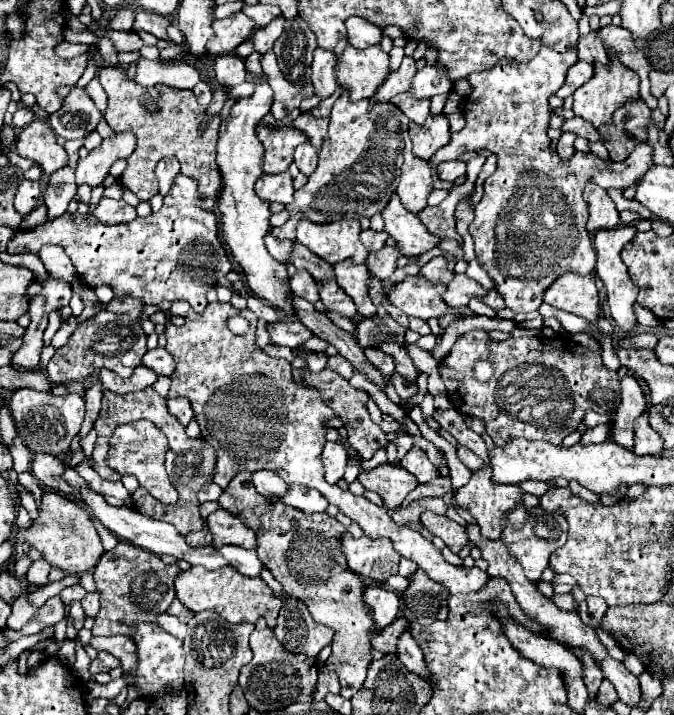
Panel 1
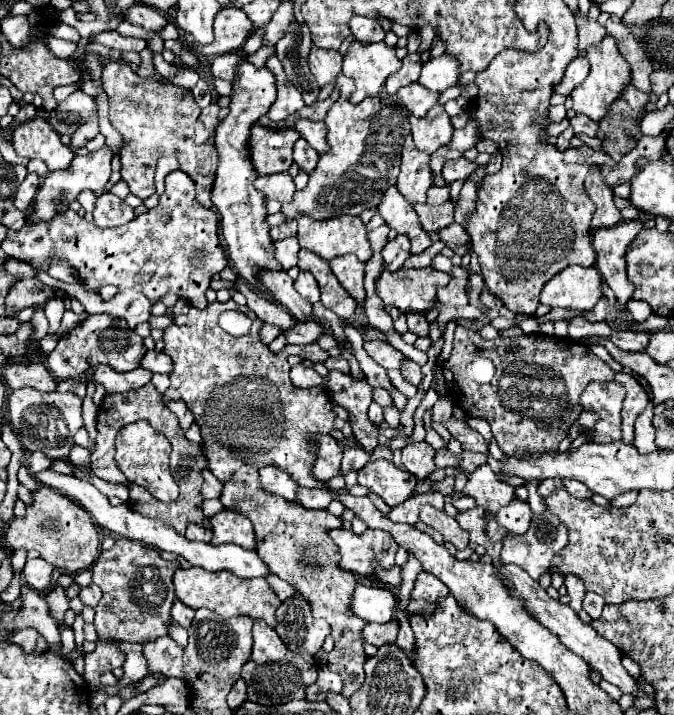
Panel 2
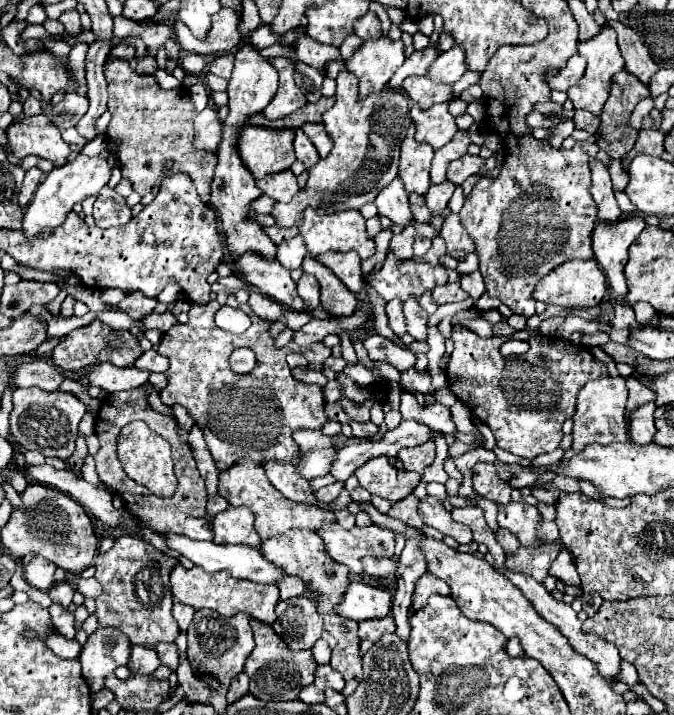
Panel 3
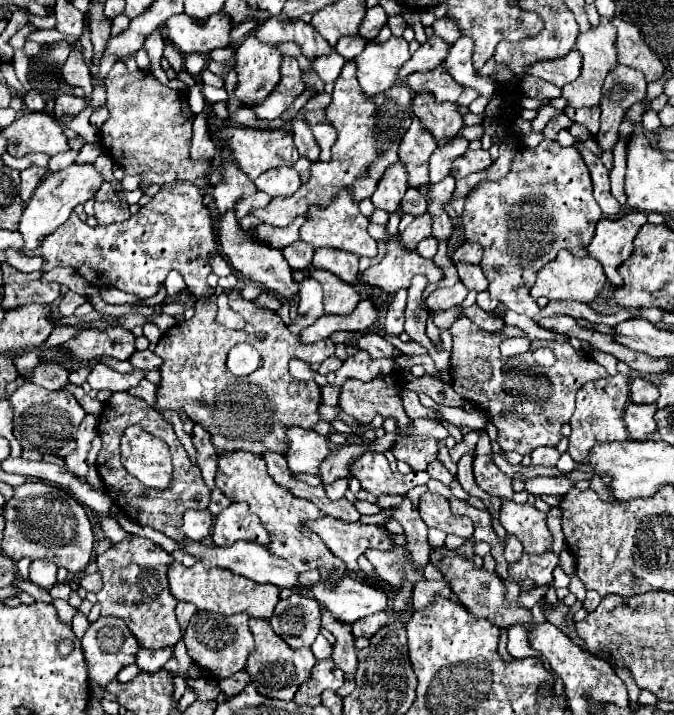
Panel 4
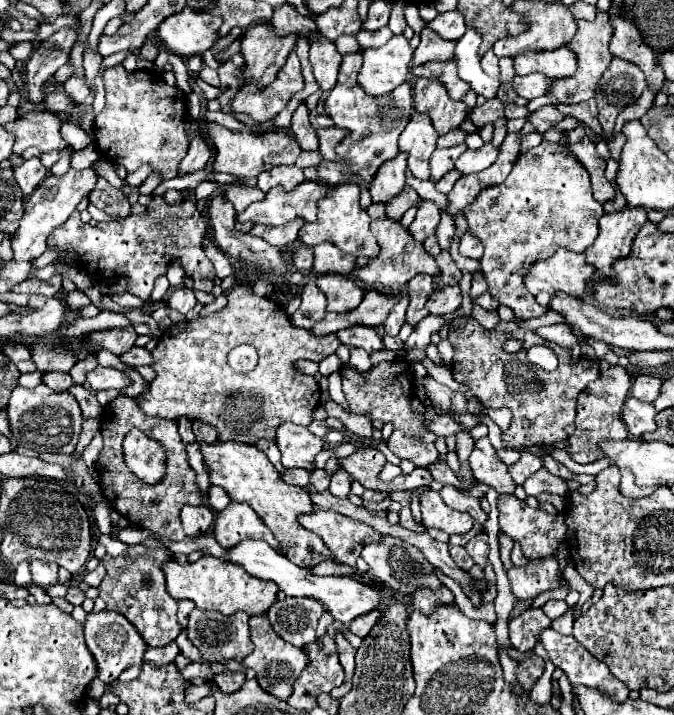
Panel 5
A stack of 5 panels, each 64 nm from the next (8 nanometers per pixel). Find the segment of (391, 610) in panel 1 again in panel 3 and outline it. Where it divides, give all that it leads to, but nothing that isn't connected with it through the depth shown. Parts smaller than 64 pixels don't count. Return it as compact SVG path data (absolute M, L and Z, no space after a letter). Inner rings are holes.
M350 582L340 604L336 604L336 614L346 620L368 620L384 618L390 612L390 592L374 588L362 582Z

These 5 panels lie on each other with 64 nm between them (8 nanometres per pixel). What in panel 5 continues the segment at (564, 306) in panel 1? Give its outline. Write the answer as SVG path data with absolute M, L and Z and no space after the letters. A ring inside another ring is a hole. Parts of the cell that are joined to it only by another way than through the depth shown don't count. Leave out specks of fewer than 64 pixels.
M558 248L548 260L538 260L532 264L524 284L530 294L538 292L564 292L570 296L582 296L592 282L596 268L586 262L586 254L576 254L566 248Z

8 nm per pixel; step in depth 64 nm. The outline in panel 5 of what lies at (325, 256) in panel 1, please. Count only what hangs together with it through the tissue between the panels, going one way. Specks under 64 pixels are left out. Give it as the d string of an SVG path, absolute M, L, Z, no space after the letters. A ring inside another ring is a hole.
M340 184L340 188L332 188L328 196L318 202L318 220L312 224L304 224L300 228L300 240L306 246L316 246L328 240L342 252L348 252L356 258L358 256L372 258L380 250L376 238L370 232L370 216L360 206L360 188L356 184Z

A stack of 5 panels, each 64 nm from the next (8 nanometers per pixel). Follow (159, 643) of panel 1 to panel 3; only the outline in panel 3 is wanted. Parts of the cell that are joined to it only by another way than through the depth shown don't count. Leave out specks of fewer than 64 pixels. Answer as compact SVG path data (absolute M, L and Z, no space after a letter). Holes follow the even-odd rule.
M156 644L154 650L160 654L162 664L170 666L172 670L176 670L178 666L178 652L176 652L176 644Z

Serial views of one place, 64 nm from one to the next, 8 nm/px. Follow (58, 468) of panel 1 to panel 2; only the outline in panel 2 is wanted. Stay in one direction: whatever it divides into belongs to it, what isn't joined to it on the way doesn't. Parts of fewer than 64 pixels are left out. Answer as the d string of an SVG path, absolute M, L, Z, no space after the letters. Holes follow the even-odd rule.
M40 451L30 453L28 457L28 466L29 466L29 471L31 474L36 474L36 472L40 472L42 470L51 469L52 461L45 456L45 462L42 464L42 458L41 458L41 453Z

